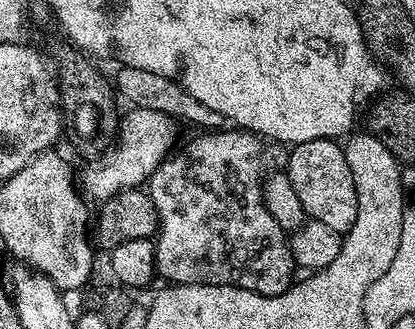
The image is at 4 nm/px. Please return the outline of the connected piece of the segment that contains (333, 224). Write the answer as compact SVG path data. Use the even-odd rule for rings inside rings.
M321 138L297 143L291 150L294 151L284 166L284 172L292 180L296 196L300 196L307 219L345 236L352 224L356 224L356 184L352 184L345 149L333 138Z

